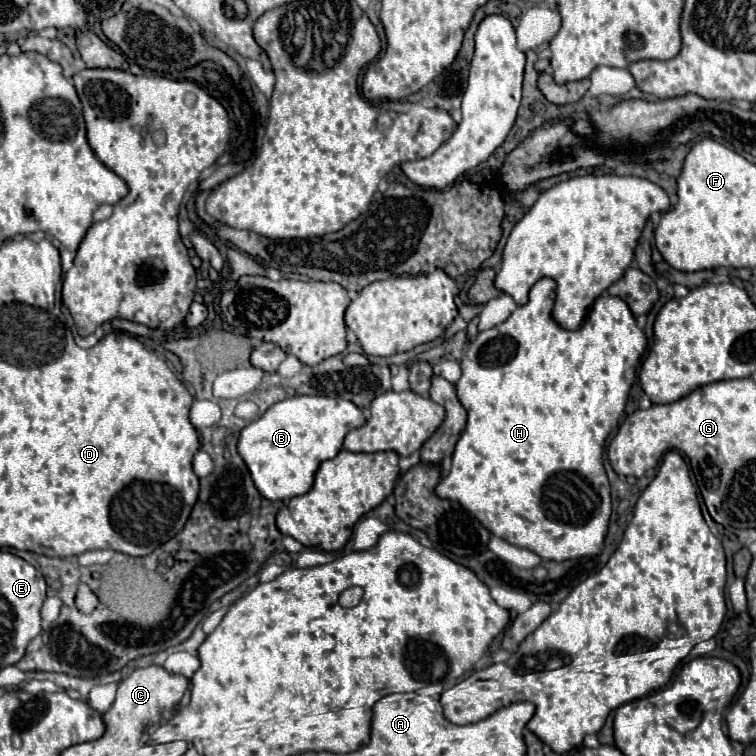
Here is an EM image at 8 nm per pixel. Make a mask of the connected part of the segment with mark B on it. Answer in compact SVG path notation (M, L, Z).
M294 396L276 402L258 420L250 422L240 432L238 452L248 464L250 476L264 498L290 500L312 488L318 466L340 452L344 436L350 430L364 424L364 412L348 400L328 396Z

